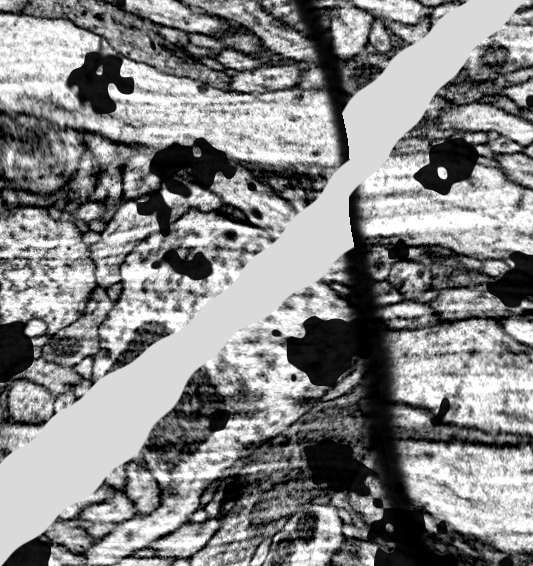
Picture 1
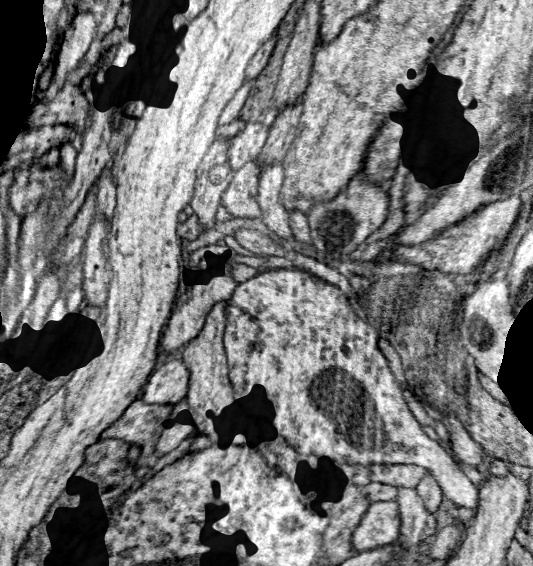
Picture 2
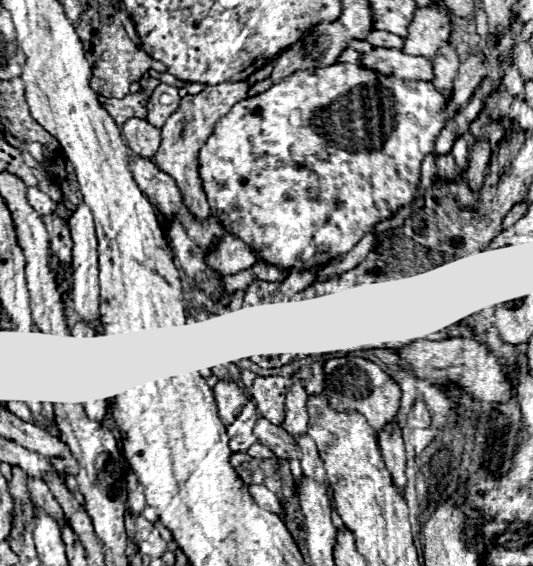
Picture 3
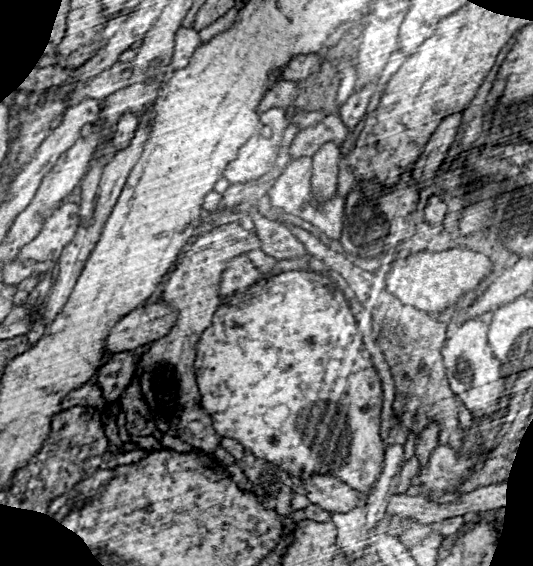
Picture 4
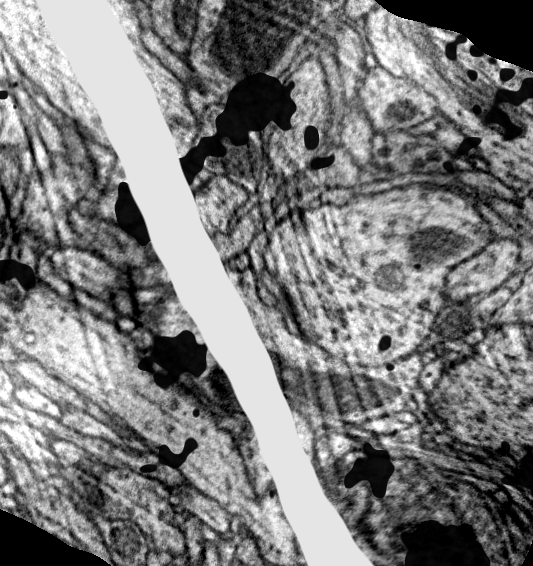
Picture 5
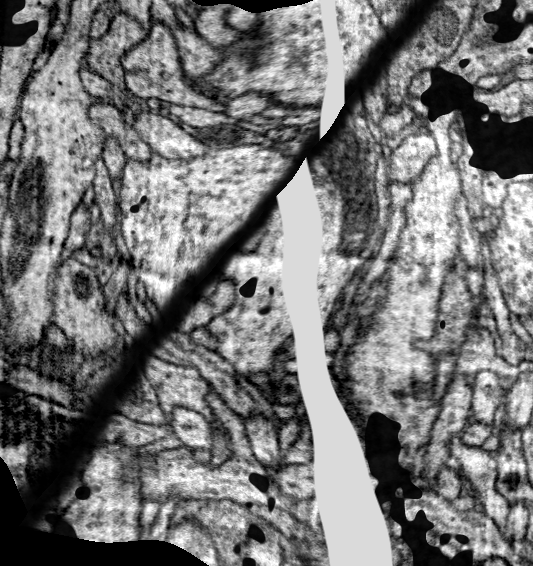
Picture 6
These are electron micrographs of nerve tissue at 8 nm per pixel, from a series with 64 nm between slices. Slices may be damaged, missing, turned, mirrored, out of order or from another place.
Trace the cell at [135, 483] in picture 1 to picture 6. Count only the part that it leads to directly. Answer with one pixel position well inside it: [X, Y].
[160, 133]

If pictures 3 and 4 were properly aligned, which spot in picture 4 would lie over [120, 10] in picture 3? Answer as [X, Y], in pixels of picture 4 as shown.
[68, 501]

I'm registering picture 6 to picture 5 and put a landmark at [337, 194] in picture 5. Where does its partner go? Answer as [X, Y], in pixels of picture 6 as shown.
[140, 294]

